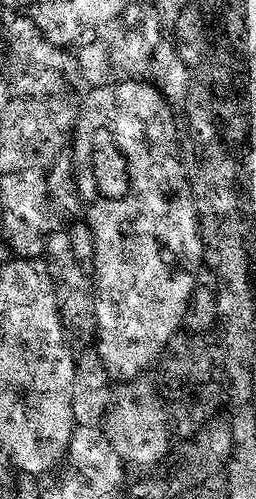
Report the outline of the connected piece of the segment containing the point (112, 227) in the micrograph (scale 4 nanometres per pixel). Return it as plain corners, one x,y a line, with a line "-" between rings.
134,78
115,82
98,88
90,87
82,95
81,109
77,115
77,124
73,127
71,137
71,155
74,166
74,177
77,179
78,194
83,205
83,217
89,223
89,232
93,235
93,268
91,264
91,279
93,281
93,297
95,298
95,349
103,366
114,381
132,382
142,375
148,364
156,365
164,353
172,336
178,335
179,329
185,323
185,313
189,311
189,299
199,286
197,275
201,272
201,255
207,251
201,238
199,223
199,204
191,187
190,177
181,169
181,160
177,157
177,128
173,125
175,114
170,110
169,103
159,94
155,85
145,78

